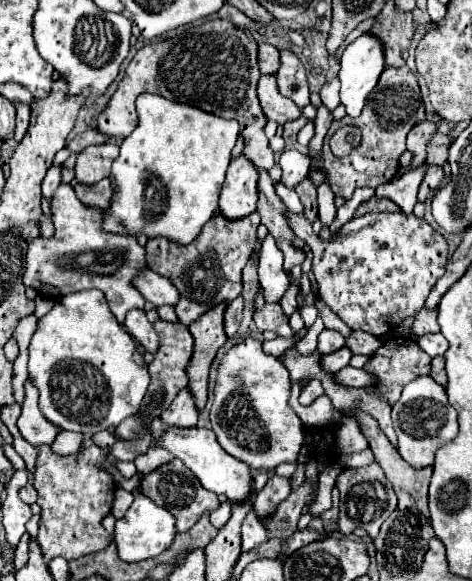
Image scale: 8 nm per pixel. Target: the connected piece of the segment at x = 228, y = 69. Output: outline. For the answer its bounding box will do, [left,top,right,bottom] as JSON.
[98,19,274,169]

